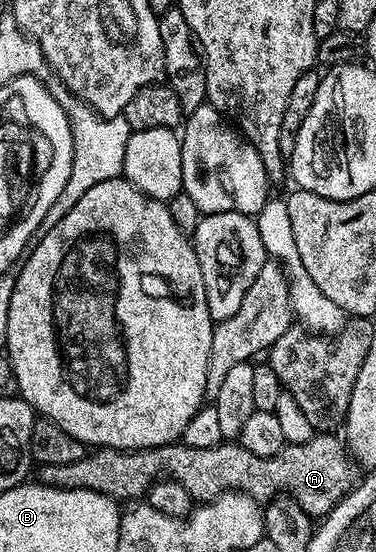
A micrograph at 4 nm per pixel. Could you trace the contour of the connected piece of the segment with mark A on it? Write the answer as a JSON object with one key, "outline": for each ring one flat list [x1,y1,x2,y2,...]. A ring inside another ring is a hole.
{"outline":[[330,431,315,432,308,443,285,444,282,450,271,457,252,455,240,443,218,443,222,445,202,445,197,449,194,445,162,445,159,449,104,449,95,448,84,459,76,459,76,463,60,463,59,465,43,465,37,470,37,480,44,485,57,489,87,489,103,493,119,503,134,503,145,498,154,482,165,475,169,480,179,481,188,491,188,495,198,503,215,501,221,493,246,493,259,503,269,502,270,498,289,495,304,507,311,519,321,519,338,506,339,501,347,496,346,492,354,485,355,462,352,460,346,442,341,436]]}

